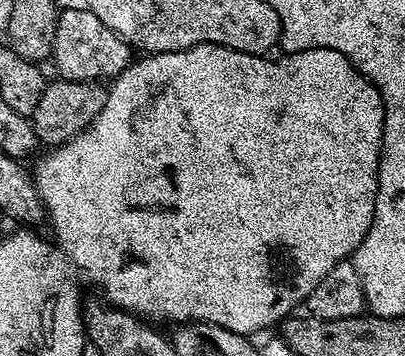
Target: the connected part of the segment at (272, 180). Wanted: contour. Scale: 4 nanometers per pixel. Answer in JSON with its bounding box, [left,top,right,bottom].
[34,45,384,335]

